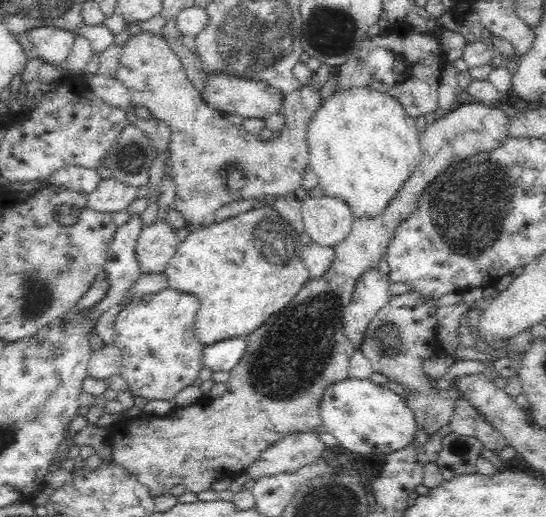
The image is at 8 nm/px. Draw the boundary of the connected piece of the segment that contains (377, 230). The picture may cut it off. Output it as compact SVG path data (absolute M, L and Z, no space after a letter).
M482 103L463 104L449 111L447 115L428 124L419 133L422 154L414 172L404 181L389 205L374 218L360 217L353 222L349 236L333 246L334 258L330 268L317 279L309 279L298 294L268 320L247 334L246 350L238 364L229 371L226 390L213 401L200 400L196 404L175 408L167 415L126 417L118 423L104 426L108 446L112 448L112 461L134 473L138 483L146 486L154 498L165 495L177 485L184 485L186 492L198 495L210 490L216 480L225 477L236 478L261 456L262 452L286 436L297 433L314 433L322 425L319 404L322 393L331 384L348 378L350 357L358 348L345 336L340 320L341 310L352 300L355 284L363 272L378 267L378 260L385 254L388 243L394 237L394 230L415 210L425 188L450 165L480 152L490 152L507 139L508 115L505 107Z

